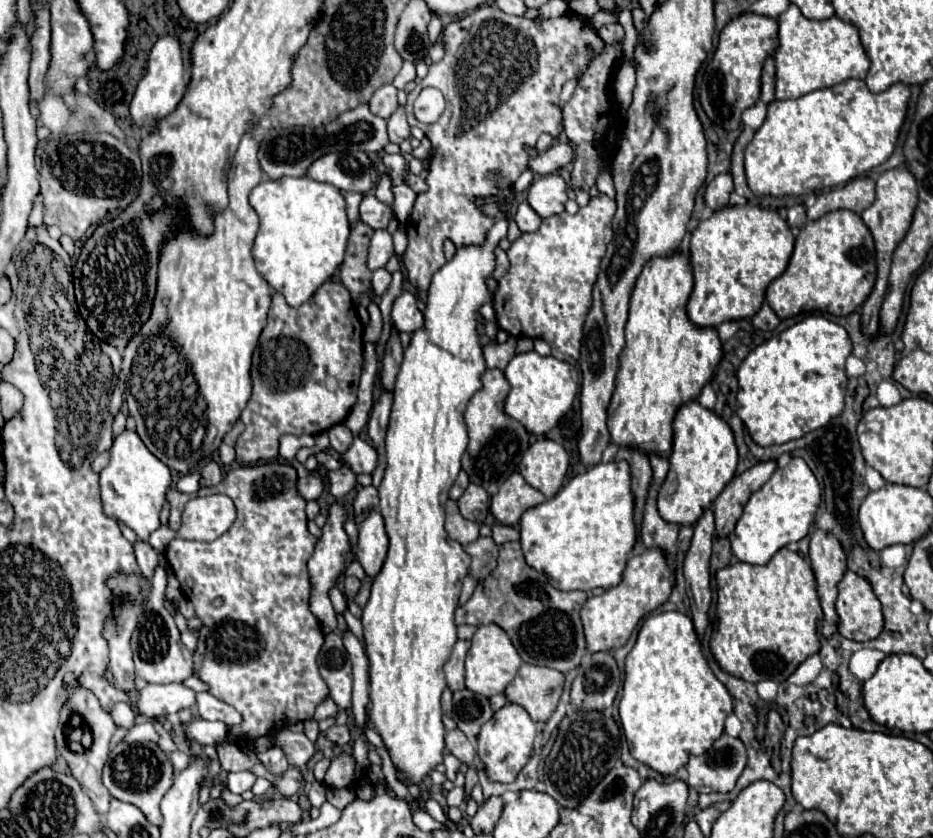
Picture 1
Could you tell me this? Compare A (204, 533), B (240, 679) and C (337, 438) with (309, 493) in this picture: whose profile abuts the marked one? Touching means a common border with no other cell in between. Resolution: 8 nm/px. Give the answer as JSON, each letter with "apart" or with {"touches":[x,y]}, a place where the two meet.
{"A":"apart","B":{"touches":[298,491]},"C":"apart"}

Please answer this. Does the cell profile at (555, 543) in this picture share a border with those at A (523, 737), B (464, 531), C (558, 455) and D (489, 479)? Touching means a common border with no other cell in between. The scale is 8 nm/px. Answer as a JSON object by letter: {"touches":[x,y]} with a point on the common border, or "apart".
{"A":"apart","B":"apart","C":{"touches":[558,491]},"D":"apart"}

